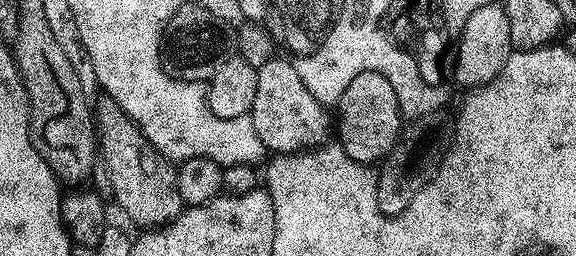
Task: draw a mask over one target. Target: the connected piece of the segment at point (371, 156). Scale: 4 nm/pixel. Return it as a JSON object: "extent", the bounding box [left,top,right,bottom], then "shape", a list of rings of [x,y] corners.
{"extent":[336,70,402,163],"shape":[[[367,70],[359,73],[350,84],[346,84],[345,89],[336,105],[339,145],[355,162],[375,163],[383,159],[399,139],[402,115],[393,85],[386,80],[384,74]]]}

